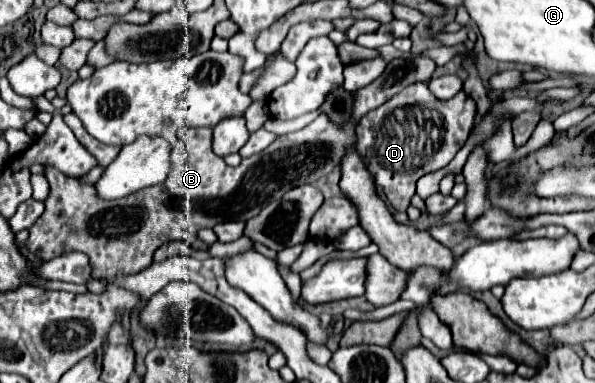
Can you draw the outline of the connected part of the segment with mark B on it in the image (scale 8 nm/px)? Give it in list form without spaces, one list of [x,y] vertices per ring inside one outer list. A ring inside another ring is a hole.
[[[416,54],[410,60],[402,60],[402,58],[392,60],[380,78],[376,78],[372,84],[356,90],[358,96],[356,96],[354,114],[352,114],[350,122],[346,122],[344,126],[336,126],[324,114],[320,114],[306,128],[278,136],[260,154],[242,158],[242,162],[236,168],[228,166],[220,156],[216,156],[212,152],[210,128],[182,128],[178,132],[176,144],[170,148],[172,166],[170,166],[168,178],[162,184],[144,188],[144,190],[134,192],[132,196],[126,196],[120,200],[112,200],[112,202],[98,200],[92,184],[80,184],[76,178],[68,178],[62,172],[56,172],[54,168],[46,168],[44,176],[50,184],[50,194],[44,200],[46,210],[36,220],[36,224],[30,228],[28,248],[34,254],[40,254],[44,260],[50,260],[50,258],[60,256],[70,250],[86,252],[90,256],[90,264],[92,264],[94,274],[102,276],[102,278],[112,278],[120,272],[128,272],[128,274],[140,272],[142,268],[146,268],[152,262],[152,254],[156,252],[156,248],[168,240],[186,240],[190,244],[190,248],[206,250],[208,246],[196,238],[196,232],[200,228],[214,228],[220,222],[246,222],[246,220],[254,218],[266,204],[282,198],[288,190],[292,190],[296,186],[304,186],[304,184],[314,184],[316,180],[326,178],[340,164],[340,160],[344,156],[344,148],[348,144],[356,142],[354,126],[360,120],[360,116],[382,106],[386,100],[390,100],[394,94],[398,94],[408,84],[428,82],[432,78],[434,70],[436,70],[436,62],[426,54]]]

